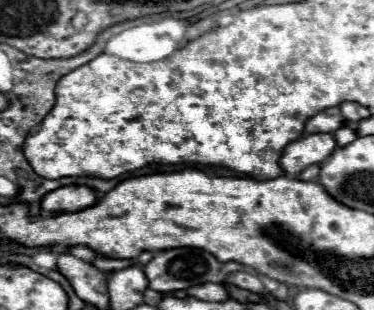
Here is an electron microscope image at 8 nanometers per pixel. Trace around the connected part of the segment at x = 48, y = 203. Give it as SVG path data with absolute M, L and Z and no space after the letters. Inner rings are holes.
M63 186L53 190L41 200L41 210L45 214L61 214L61 212L79 212L91 208L97 202L97 194L85 186Z

